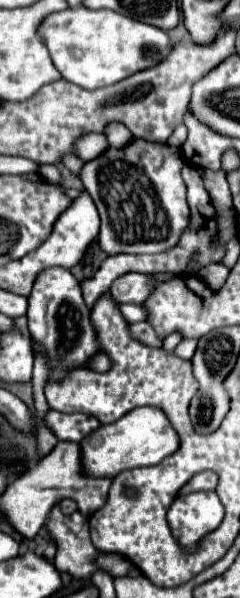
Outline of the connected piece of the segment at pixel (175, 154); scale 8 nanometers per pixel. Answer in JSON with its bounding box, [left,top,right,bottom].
[79,137,189,255]

